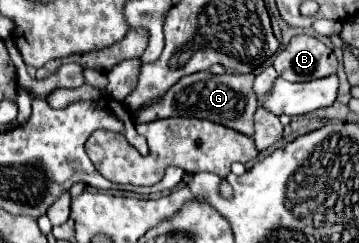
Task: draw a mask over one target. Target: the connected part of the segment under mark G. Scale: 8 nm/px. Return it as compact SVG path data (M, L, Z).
M196 72L190 76L184 76L178 84L174 84L162 102L158 102L154 108L136 110L134 120L136 122L152 122L158 118L170 118L170 116L192 116L192 118L204 118L216 124L222 124L226 128L238 130L246 136L254 134L254 122L252 116L256 112L256 94L252 90L254 74L222 74L214 76L210 72Z

